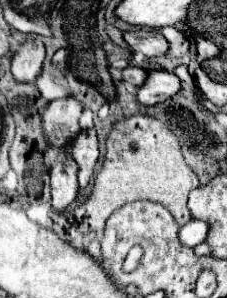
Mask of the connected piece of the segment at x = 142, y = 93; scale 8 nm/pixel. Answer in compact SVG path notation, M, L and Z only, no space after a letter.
M153 69L145 83L139 87L137 99L143 105L155 105L159 101L171 99L175 93L179 93L179 89L183 89L183 83L179 81L177 75L173 75L171 71Z

